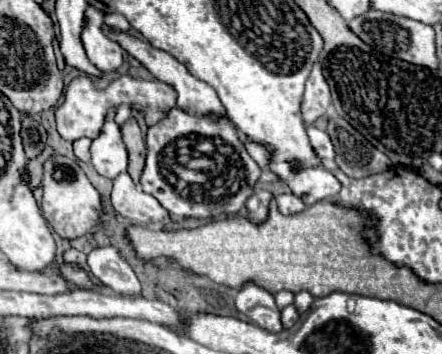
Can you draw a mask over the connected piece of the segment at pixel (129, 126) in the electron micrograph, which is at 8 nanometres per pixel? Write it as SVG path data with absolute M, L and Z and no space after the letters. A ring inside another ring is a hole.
M133 116L123 124L121 134L123 134L123 142L129 150L127 172L137 184L141 178L141 172L143 172L143 166L145 166L145 140L143 140L143 132L141 132L141 128Z

